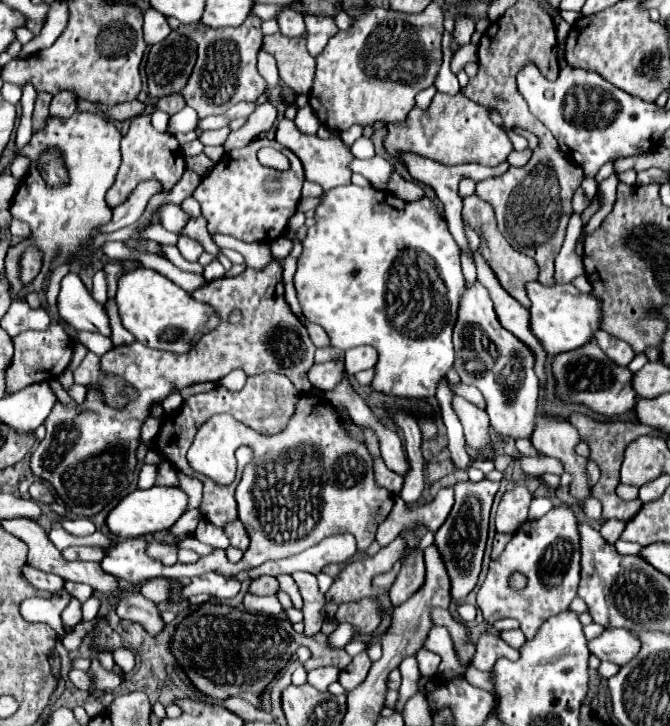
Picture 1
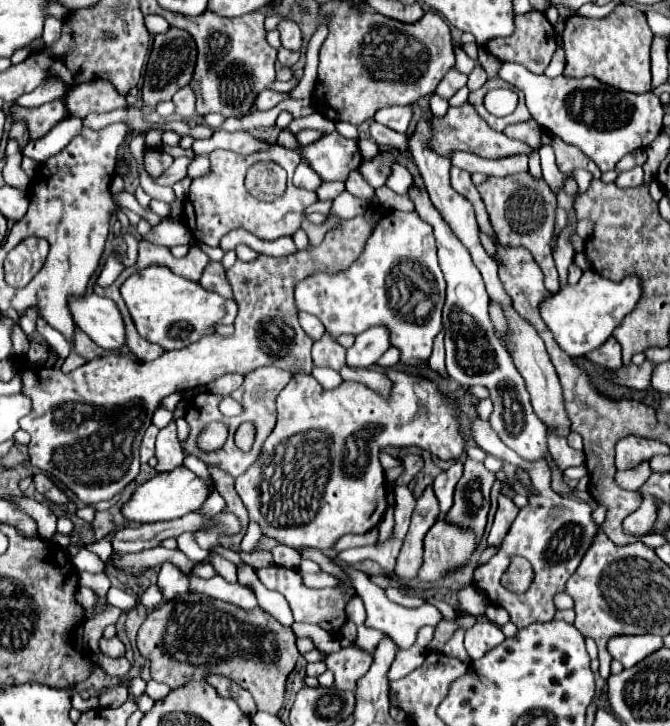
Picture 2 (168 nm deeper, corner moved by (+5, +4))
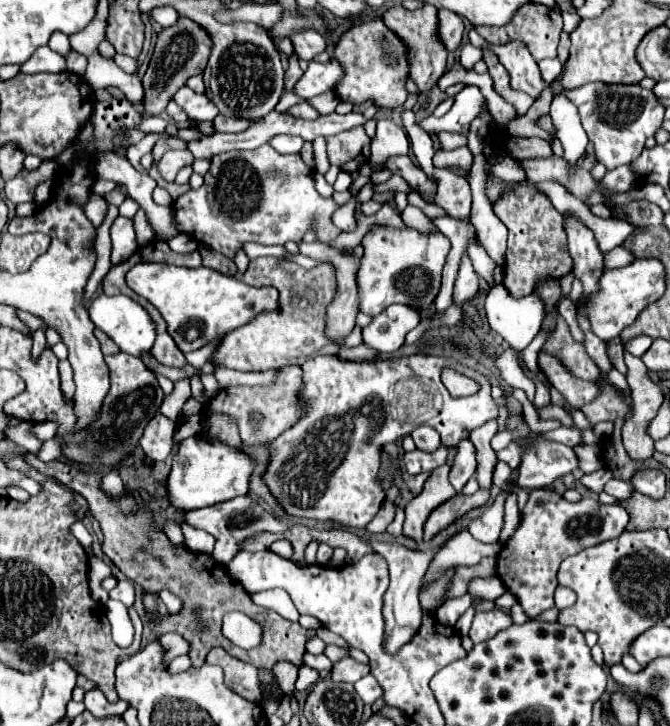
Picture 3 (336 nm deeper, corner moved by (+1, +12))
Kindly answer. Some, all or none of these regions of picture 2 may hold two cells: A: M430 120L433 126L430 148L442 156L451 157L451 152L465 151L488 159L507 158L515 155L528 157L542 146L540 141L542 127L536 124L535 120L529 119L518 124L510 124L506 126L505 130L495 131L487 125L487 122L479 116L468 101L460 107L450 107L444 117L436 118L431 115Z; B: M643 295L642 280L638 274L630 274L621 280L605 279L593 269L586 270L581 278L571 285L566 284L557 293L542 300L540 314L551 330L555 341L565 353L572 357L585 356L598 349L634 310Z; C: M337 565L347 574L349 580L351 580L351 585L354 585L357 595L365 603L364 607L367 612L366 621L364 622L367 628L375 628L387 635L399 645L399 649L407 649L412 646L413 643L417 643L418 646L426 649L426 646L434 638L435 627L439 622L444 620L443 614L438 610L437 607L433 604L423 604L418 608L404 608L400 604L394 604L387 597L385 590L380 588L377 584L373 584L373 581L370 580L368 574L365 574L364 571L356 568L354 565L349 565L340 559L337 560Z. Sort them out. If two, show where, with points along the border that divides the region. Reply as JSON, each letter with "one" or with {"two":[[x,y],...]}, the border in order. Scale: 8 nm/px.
{"A":{"two":[[502,130],[509,137],[522,140],[537,149]]},"B":"one","C":{"two":[[434,627],[428,624],[423,625],[416,632],[416,642]]}}

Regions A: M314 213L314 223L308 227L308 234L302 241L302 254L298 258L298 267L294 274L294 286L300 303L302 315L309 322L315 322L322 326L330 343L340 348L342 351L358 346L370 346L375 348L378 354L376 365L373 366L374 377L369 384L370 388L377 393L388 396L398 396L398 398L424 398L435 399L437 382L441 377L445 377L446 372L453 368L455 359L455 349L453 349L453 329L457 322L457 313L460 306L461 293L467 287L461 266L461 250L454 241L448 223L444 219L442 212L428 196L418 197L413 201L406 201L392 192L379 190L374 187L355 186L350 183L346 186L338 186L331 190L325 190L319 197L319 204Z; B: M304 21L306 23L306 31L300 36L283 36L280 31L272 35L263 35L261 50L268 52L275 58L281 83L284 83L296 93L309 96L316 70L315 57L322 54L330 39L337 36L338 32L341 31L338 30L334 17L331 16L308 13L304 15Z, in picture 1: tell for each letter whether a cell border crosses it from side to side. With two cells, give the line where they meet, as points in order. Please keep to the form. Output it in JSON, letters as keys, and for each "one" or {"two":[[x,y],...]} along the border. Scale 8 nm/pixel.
{"A":"one","B":{"two":[[306,30],[306,48],[314,57]]}}

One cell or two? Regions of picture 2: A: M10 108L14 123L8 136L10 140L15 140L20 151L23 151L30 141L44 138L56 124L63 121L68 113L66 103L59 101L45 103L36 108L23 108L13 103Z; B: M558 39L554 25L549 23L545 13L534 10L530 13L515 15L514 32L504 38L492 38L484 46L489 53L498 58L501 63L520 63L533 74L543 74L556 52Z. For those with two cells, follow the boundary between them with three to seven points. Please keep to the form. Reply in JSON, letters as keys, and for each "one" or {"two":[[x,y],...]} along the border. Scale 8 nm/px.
{"A":{"two":[[14,123],[20,120],[24,123],[30,140]]},"B":"one"}

